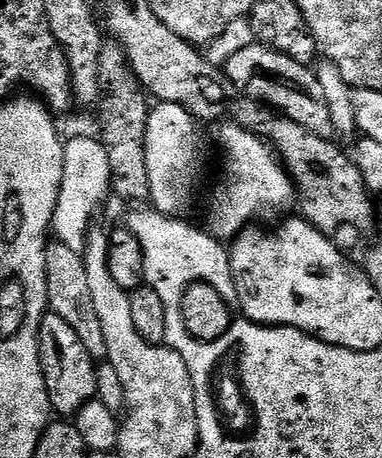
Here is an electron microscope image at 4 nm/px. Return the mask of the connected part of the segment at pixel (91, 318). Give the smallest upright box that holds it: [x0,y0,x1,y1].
[45,241,107,361]

